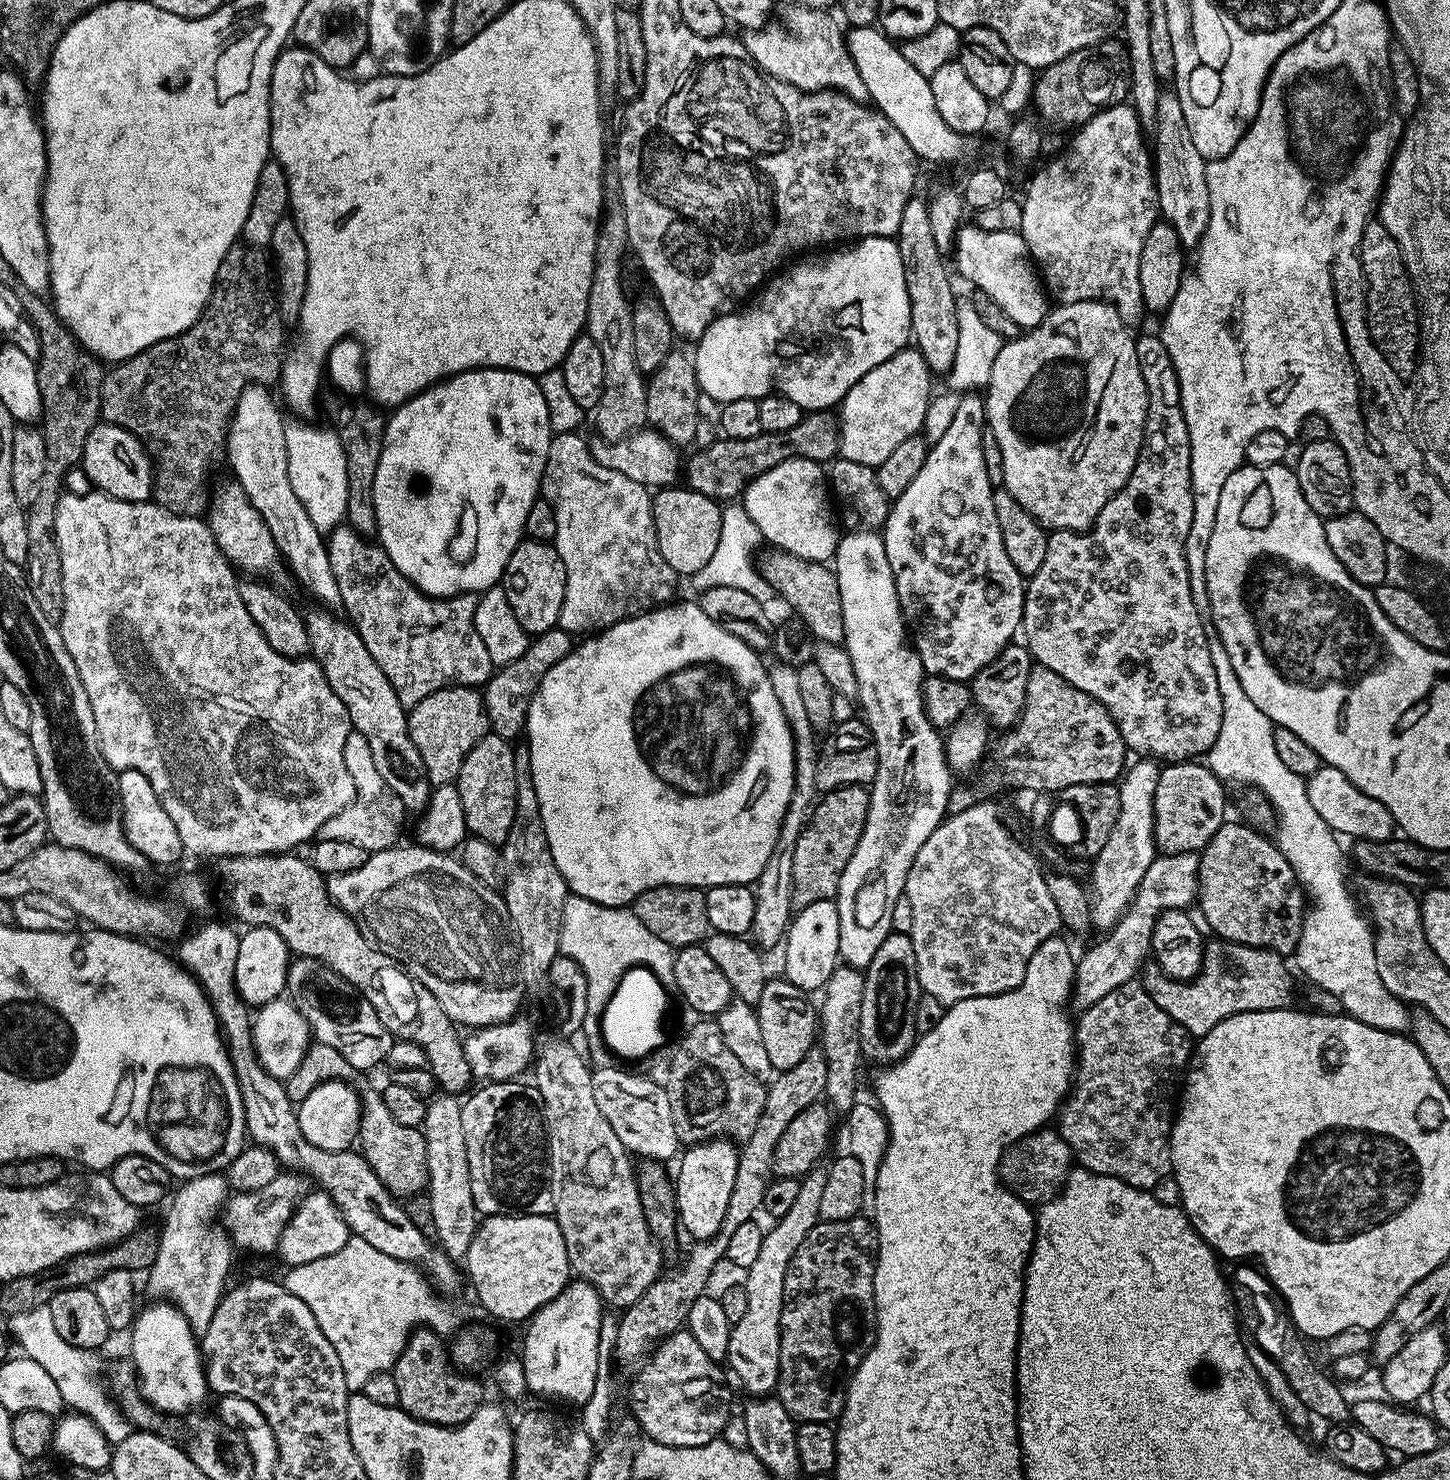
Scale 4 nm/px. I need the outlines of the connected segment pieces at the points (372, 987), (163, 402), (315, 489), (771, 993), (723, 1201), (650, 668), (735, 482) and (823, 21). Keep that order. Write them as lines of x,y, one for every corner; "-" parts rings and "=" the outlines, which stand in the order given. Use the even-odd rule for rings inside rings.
273,854
271,856
226,856
219,861
220,884
228,895
228,904
232,912
244,923
244,926
254,928
269,928
276,930
286,942
289,953
293,957
314,958
321,960
327,968
334,970
346,982
350,982
374,1006
382,1026
391,1032
397,1041
408,1041
416,1044
425,1052
427,1069
436,1079
437,1085
448,1094
464,1094
469,1091
468,1083
473,1083
474,1077
470,1064
464,1053
464,1041
457,1025
442,1010
438,998
422,986
405,968
391,961
378,951
362,934
362,930
328,897
328,885
325,877
320,874
314,864
304,860
300,854
=
237,242
233,244
231,250
226,254
226,258
222,258
216,275
216,287
212,289
212,297
208,299
208,304
204,307
204,313
199,316
195,324
192,324
182,334
154,342
146,350
134,354
128,360
119,361
115,366
109,367
105,371
102,390
100,391
101,417
107,423
122,426
122,430
134,434
134,438
138,438
142,442
144,449
148,451
148,456
152,459
152,500
155,503
179,516
203,517
207,513
210,499
208,475
211,474
212,467
219,460
221,463
225,459
228,424
232,420
232,412
236,408
242,390
246,390
248,384
254,383
272,386
280,379
282,357
286,352
286,347
284,348
284,323
286,323
286,320
282,315
281,305
278,303
278,292
274,287
274,268
270,263
269,253
263,248
254,248
251,244
=
296,424
286,431
286,458
290,486
298,494
298,502
310,514
310,522
322,534
345,523
346,514
346,454
335,431
328,428
311,428
308,424
=
769,979
762,990
762,998
758,998
755,1010
758,1014
758,1026
762,1029
762,1043
770,1058
770,1066
777,1073
790,1070
790,1066
798,1066
806,1054
818,1044
818,1008
811,1004
809,993
794,986
788,979
=
727,1138
703,1140
700,1144
685,1147
683,1152
679,1157
680,1169
674,1172
678,1224
692,1235
693,1241
708,1240
718,1234
718,1226
722,1226
730,1190
734,1190
734,1174
738,1174
740,1153
737,1145
=
672,602
667,606
653,608
651,612
643,612
640,616
632,616
628,620
612,624
606,629
581,639
584,641
581,644
579,641
573,647
572,652
566,654
566,658
562,658
562,662
558,662
558,666
550,666
550,670
546,670
546,678
542,678
542,682
530,702
526,725
526,737
528,736
526,747
528,749
528,757
530,758
530,774
534,782
534,794
538,794
538,810
542,818
542,826
546,830
546,842
548,843
550,854
554,858
554,866
558,866
562,878
568,884
568,891
571,895
590,898
590,902
598,902
602,906
610,906
611,908
629,907
632,901
638,898
638,894
642,894
651,888
666,886
667,884
703,888
705,890
714,886
726,886
727,884
755,885
760,872
766,866
766,862
770,862
770,854
778,842
782,818
786,818
786,810
790,806
790,798
794,790
796,771
794,770
792,728
786,722
786,714
782,710
782,706
778,704
777,696
774,695
774,686
770,686
768,668
766,664
760,661
761,653
755,648
746,646
746,642
734,638
734,634
726,634
726,630
722,630
722,626
718,626
718,622
714,622
714,618
706,618
706,614
701,610
699,603
676,603
=
831,411
808,412
800,424
794,426
789,432
759,432
754,438
719,438
713,444
700,448
692,457
687,457
682,468
682,476
687,487
693,488
698,494
711,496
717,502
732,502
737,499
747,488
749,480
753,480
758,474
764,474
774,466
778,466
783,460
791,460
797,456
803,460
812,460
818,465
837,459
840,450
840,421
=
789,6
784,12
785,29
765,26
745,31
744,48
766,76
793,84
804,92
839,90
855,100
867,101
866,82
862,82
858,66
854,66
854,58
848,53
845,29
840,29
841,21
832,14
822,8

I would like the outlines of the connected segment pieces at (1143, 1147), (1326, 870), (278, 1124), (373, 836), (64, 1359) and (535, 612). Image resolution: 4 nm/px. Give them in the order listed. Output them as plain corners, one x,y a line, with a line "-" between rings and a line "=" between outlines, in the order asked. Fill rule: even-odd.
1140,982
1123,984
1118,986
1118,990
1110,990
1110,994
1106,994
1106,998
1094,1002
1094,1006
1083,1009
1079,1016
1080,1021
1077,1019
1074,1024
1074,1039
1076,1042
1074,1083
1064,1103
1060,1106
1060,1111
1054,1120
1054,1127
1062,1138
1066,1138
1066,1146
1070,1146
1073,1161
1079,1167
1086,1168
1094,1174
1113,1176
1135,1188
1156,1190
1156,1187
1164,1179
1169,1179
1172,1171
1172,1121
1174,1119
1174,1101
1178,1096
1176,1079
1179,1076
1181,1079
1189,1067
1190,1057
1194,1052
1193,1037
1189,1036
1188,1031
1181,1024
1174,1022
1170,1018
1170,1014
1166,1014
1166,1010
1162,1010
1162,1006
1158,1006
1158,1002
1154,1002
1154,998
1150,998
1150,994
1144,989
1143,983
=
1209,635
1208,645
1214,674
1218,674
1218,690
1222,693
1222,730
1218,730
1218,738
1206,754
1206,763
1217,778
1229,785
1249,784
1247,787
1259,792
1268,801
1271,811
1276,811
1274,843
1286,862
1290,862
1296,881
1303,886
1304,895
1310,901
1294,953
1295,967
1298,972
1300,967
1307,983
1330,990
1342,1002
1347,1015
1383,1032
1407,1033
1409,1005
1392,996
1390,990
1382,986
1382,978
1378,978
1372,925
1353,889
1352,892
1348,889
1337,833
1326,826
1318,810
1314,810
1305,777
1294,774
1294,770
1278,759
1272,720
1262,714
1262,710
1250,702
1246,690
1242,690
1242,682
1238,682
1238,674
1234,674
1234,666
1230,666
1230,654
1226,654
1220,637
=
204,924
190,932
179,941
181,944
174,951
174,956
185,973
193,976
204,989
222,1025
226,1052
232,1057
232,1068
240,1084
247,1139
253,1145
270,1150
287,1171
307,1178
319,1191
325,1192
334,1206
338,1206
352,1236
362,1238
362,1242
370,1242
374,1250
382,1250
382,1254
390,1254
390,1258
419,1266
424,1275
434,1282
437,1293
452,1294
448,1292
458,1291
460,1280
462,1284
462,1272
457,1261
450,1259
438,1246
434,1247
433,1241
424,1236
414,1222
410,1222
404,1213
404,1204
390,1190
386,1190
386,1186
382,1186
382,1178
370,1170
366,1158
359,1151
318,1150
318,1146
310,1146
310,1142
306,1142
302,1126
298,1126
297,1105
284,1089
285,1081
274,1079
258,1062
252,1041
253,1013
236,993
234,966
238,962
241,933
235,932
228,924
=
353,730
346,738
346,746
342,749
342,758
346,758
346,770
350,770
350,778
354,778
354,798
352,804
346,806
334,818
323,824
318,833
320,840
338,839
341,842
354,843
367,854
381,852
393,847
400,836
400,827
404,824
406,813
398,794
386,786
382,774
374,766
374,757
370,754
370,746
362,734
=
47,1306
38,1310
26,1310
26,1314
9,1316
6,1323
8,1323
7,1331
10,1333
15,1347
17,1344
23,1355
38,1362
46,1373
54,1378
54,1384
58,1386
65,1405
73,1413
95,1415
95,1410
100,1409
107,1400
110,1400
105,1385
104,1388
100,1385
101,1353
91,1348
70,1346
70,1342
66,1342
66,1338
62,1338
62,1334
58,1334
57,1328
54,1327
54,1317
=
527,538
521,540
514,554
510,554
510,562
506,562
502,587
514,609
514,618
518,618
522,630
526,630
529,637
541,636
546,630
557,627
566,594
566,566
562,566
555,543

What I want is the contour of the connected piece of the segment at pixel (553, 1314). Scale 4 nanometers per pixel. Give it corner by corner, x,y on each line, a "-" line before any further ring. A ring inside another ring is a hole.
576,1278
567,1284
558,1298
546,1302
546,1306
526,1321
524,1349
518,1356
524,1361
526,1386
531,1395
541,1396
544,1402
561,1400
576,1406
582,1406
592,1398
594,1382
602,1367
600,1327
604,1324
604,1311
606,1305
598,1290

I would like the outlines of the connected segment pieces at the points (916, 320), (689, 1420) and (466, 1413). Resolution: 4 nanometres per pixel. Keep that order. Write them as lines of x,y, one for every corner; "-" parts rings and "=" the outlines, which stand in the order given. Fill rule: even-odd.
913,194
908,199
906,210
902,210
902,226
898,226
894,239
902,258
902,270
906,274
906,294
910,294
911,343
922,354
929,372
946,374
954,366
954,353
958,350
958,297
944,265
945,253
940,252
934,242
925,197
=
688,1331
659,1341
644,1362
644,1369
632,1380
632,1412
651,1443
693,1448
706,1446
723,1433
730,1419
728,1384
720,1373
721,1365
705,1354
=
418,1328
411,1336
407,1337
408,1344
399,1349
396,1365
391,1368
394,1382
398,1385
398,1402
404,1412
411,1414
416,1420
427,1424
441,1424
447,1428
457,1428
459,1424
467,1422
471,1416
485,1403
484,1388
476,1381
477,1377
472,1374
465,1374
457,1370
453,1363
449,1349
446,1347
439,1335
431,1328

